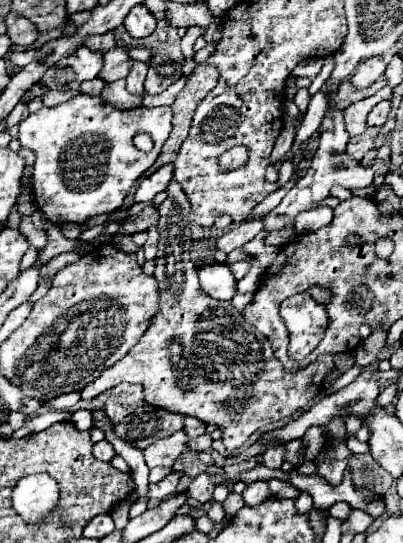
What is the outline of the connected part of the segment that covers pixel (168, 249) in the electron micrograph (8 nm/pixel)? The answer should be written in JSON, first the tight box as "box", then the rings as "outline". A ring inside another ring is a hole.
{"box":[81,180,337,452],"outline":[[[171,180],[167,200],[157,210],[161,216],[157,224],[161,240],[153,276],[159,284],[159,310],[129,354],[87,384],[81,396],[91,400],[121,382],[141,384],[147,404],[195,416],[205,424],[217,424],[223,430],[225,448],[233,452],[255,430],[309,408],[325,378],[337,368],[333,356],[323,354],[299,372],[285,372],[281,362],[275,360],[269,340],[247,324],[231,302],[219,302],[201,290],[197,266],[189,260],[193,244],[189,228],[191,208],[183,188]]]}

